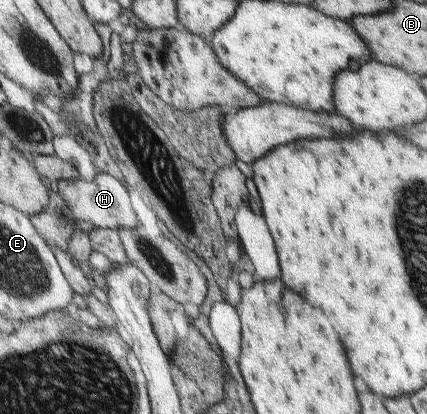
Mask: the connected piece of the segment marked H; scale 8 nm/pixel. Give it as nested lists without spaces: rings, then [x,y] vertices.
[[[98,173],[92,181],[84,180],[60,180],[58,190],[67,201],[73,216],[78,221],[91,223],[94,228],[110,228],[120,230],[122,228],[135,228],[140,224],[136,211],[130,207],[130,193],[118,179],[106,173]]]

